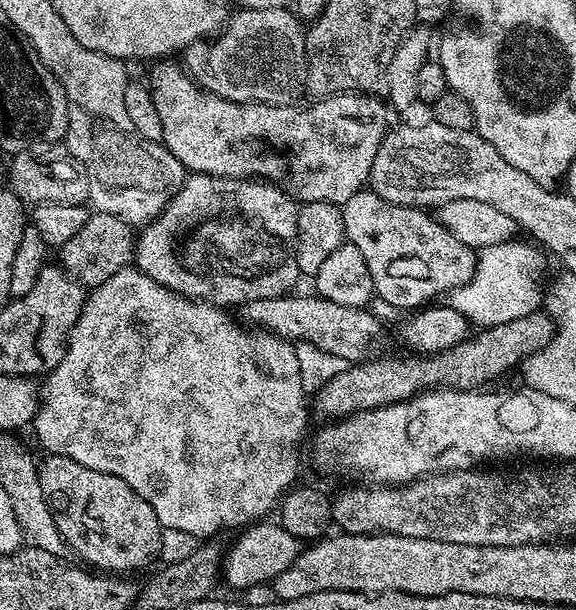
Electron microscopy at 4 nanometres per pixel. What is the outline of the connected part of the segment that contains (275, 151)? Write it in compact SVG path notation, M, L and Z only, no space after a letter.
M159 59L150 66L151 81L149 88L153 99L157 103L157 112L161 114L161 131L163 132L162 144L167 146L175 158L177 158L184 167L184 170L191 173L204 173L214 177L228 177L229 179L258 179L273 185L278 185L285 193L292 194L294 200L299 203L329 203L342 207L353 195L364 192L365 186L371 179L371 168L373 159L381 147L383 138L389 132L387 125L387 113L389 109L386 104L383 105L378 96L368 95L366 93L336 93L334 97L325 97L312 100L312 105L303 105L304 103L292 103L290 105L260 105L253 101L233 101L230 97L224 97L218 93L208 93L206 88L198 80L195 81L178 65L175 59Z

